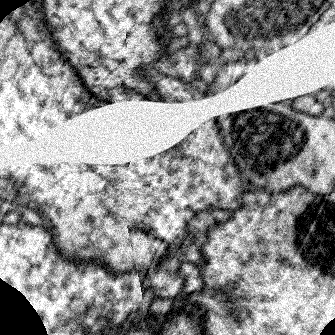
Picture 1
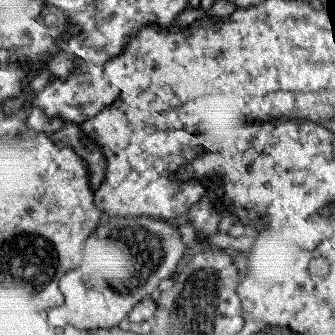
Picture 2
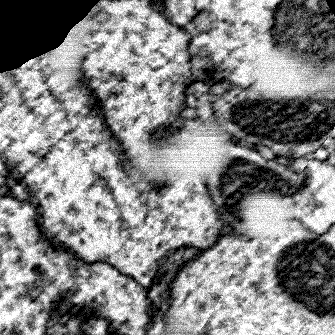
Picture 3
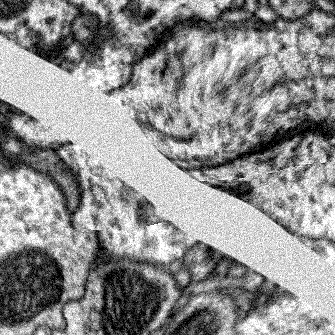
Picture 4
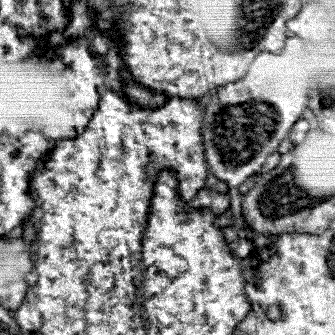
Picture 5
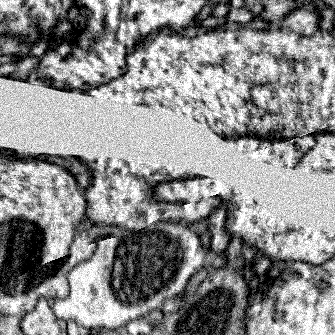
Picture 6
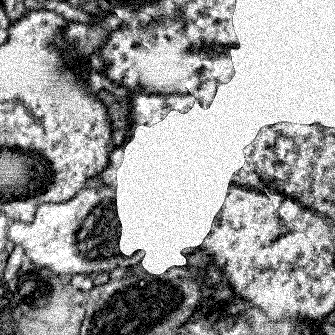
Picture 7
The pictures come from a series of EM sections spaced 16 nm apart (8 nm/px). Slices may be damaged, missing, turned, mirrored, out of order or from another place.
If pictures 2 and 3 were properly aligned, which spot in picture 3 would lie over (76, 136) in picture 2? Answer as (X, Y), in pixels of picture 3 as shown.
(157, 287)

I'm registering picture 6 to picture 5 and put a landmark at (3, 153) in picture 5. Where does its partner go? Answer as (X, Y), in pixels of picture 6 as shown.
(134, 6)

